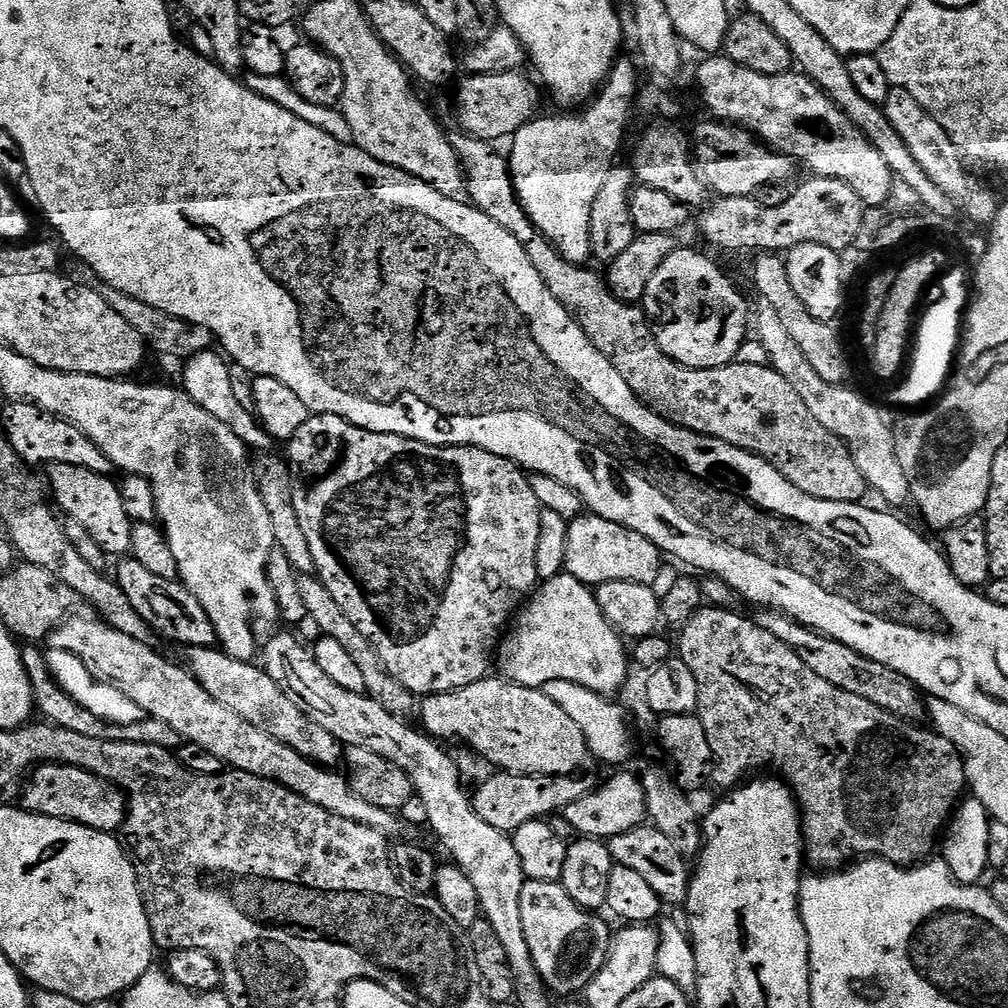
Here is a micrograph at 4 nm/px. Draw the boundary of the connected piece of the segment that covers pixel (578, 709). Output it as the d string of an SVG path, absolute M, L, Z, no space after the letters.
M555 679L554 682L544 684L542 691L578 723L578 728L587 740L589 753L595 759L597 757L606 764L612 764L614 768L627 765L624 763L632 756L634 742L628 718L622 707L612 704L616 702L609 697L600 696L580 683L566 682L565 679Z

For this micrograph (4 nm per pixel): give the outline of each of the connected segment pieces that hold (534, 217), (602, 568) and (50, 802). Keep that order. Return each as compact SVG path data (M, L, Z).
M617 59L600 91L579 114L541 115L533 118L510 140L512 156L507 157L507 162L512 170L514 190L530 222L534 222L536 229L556 247L558 254L562 254L562 258L566 258L566 262L571 264L587 265L593 259L590 246L590 210L594 210L594 198L598 198L598 190L606 186L606 174L610 174L617 163L616 155L619 154L620 143L624 140L624 127L632 116L632 103L636 100L636 68L624 59Z
M581 514L568 525L564 572L589 586L606 582L657 583L662 553L645 536L601 516Z
M42 764L33 768L24 781L18 804L25 812L36 812L39 816L58 818L113 834L119 833L128 817L127 799L115 784L69 764Z

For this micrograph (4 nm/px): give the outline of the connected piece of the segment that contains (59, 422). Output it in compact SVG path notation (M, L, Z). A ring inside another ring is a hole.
M8 402L5 405L3 435L8 437L10 446L14 446L16 453L28 464L69 464L82 466L82 470L90 470L94 474L113 475L114 467L110 458L102 454L100 447L90 442L90 438L86 438L86 434L82 434L78 426L42 410L37 404Z

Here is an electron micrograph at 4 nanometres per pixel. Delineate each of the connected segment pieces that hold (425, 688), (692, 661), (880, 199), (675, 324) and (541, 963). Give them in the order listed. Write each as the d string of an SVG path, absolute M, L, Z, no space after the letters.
M329 412L309 415L308 420L302 422L298 434L287 441L286 448L287 459L293 465L300 464L300 469L295 469L292 478L292 497L294 510L298 510L298 522L310 545L310 556L314 558L315 575L326 586L326 590L330 590L334 602L342 606L346 618L358 626L362 638L374 646L389 674L398 678L398 682L402 682L402 686L406 686L406 690L410 690L417 698L436 696L440 692L456 692L459 688L485 679L489 675L488 667L491 664L493 667L502 633L538 584L534 554L538 551L541 506L538 498L534 498L534 490L525 469L481 448L439 448L389 432L371 432Z
M701 607L679 629L680 644L678 640L678 658L690 666L690 674L694 674L694 682L698 682L698 706L696 712L702 722L702 730L706 730L706 742L710 742L712 767L710 769L711 783L718 787L731 790L741 783L755 768L773 768L775 775L783 780L792 790L796 803L800 809L800 826L804 829L804 854L809 865L813 864L816 870L840 870L853 862L865 858L888 860L892 864L901 866L915 866L927 861L937 851L938 841L945 831L946 825L951 821L953 812L961 803L966 792L968 779L964 759L960 752L950 742L950 738L942 738L942 734L931 727L917 726L915 723L900 720L894 714L882 710L882 706L874 706L874 702L866 702L858 694L849 694L847 690L838 690L824 679L818 678L786 642L778 642L770 630L762 630L755 619L739 616L736 610L727 608Z
M712 54L701 60L704 61L696 72L696 80L700 83L700 96L708 107L709 117L745 128L769 148L782 153L783 156L789 156L801 169L809 168L812 176L829 176L846 182L869 208L888 204L888 195L892 192L892 184L894 185L890 166L886 166L882 154L874 150L872 143L852 125L850 118L842 114L840 107L815 82L795 71L781 76L758 74L754 70L746 70L746 66L738 66L738 62L723 54Z
M684 246L677 247L670 258L658 266L654 278L650 278L650 286L646 286L642 307L660 349L671 360L687 368L717 368L733 363L744 344L744 331L750 328L750 308L748 312L743 296L728 281L727 274L702 253L691 252Z
M525 879L522 886L522 934L526 934L526 946L530 946L530 958L534 958L534 966L542 978L549 993L560 996L572 996L583 993L598 970L608 961L608 950L612 946L613 929L608 929L606 921L600 914L593 914L589 909L580 908L566 894L560 883L538 882Z

